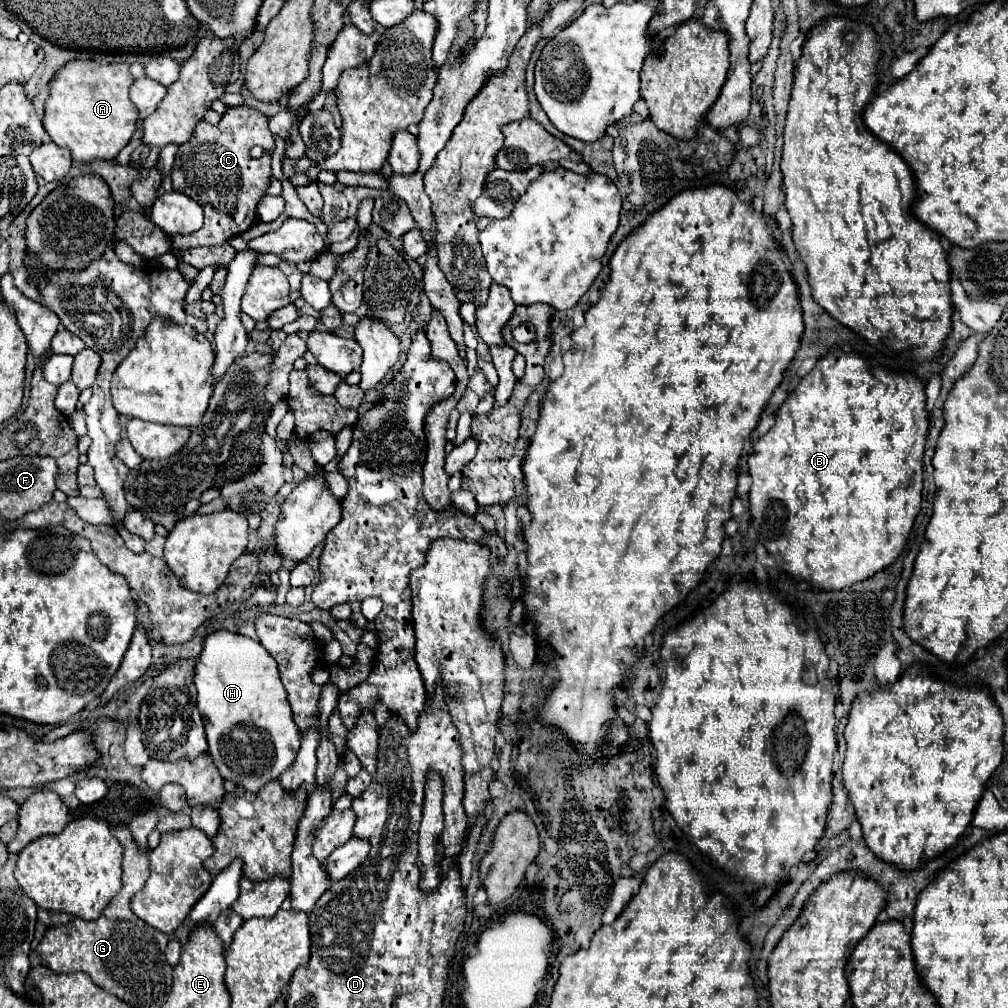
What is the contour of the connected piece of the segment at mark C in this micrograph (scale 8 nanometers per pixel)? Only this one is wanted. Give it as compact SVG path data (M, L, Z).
M248 106L228 108L220 124L212 126L198 122L192 138L180 144L170 172L172 188L196 200L204 210L204 226L188 236L174 236L176 248L212 246L246 232L256 222L256 206L270 186L270 156L252 158L250 150L262 146L274 148L274 138L268 128L268 118Z

